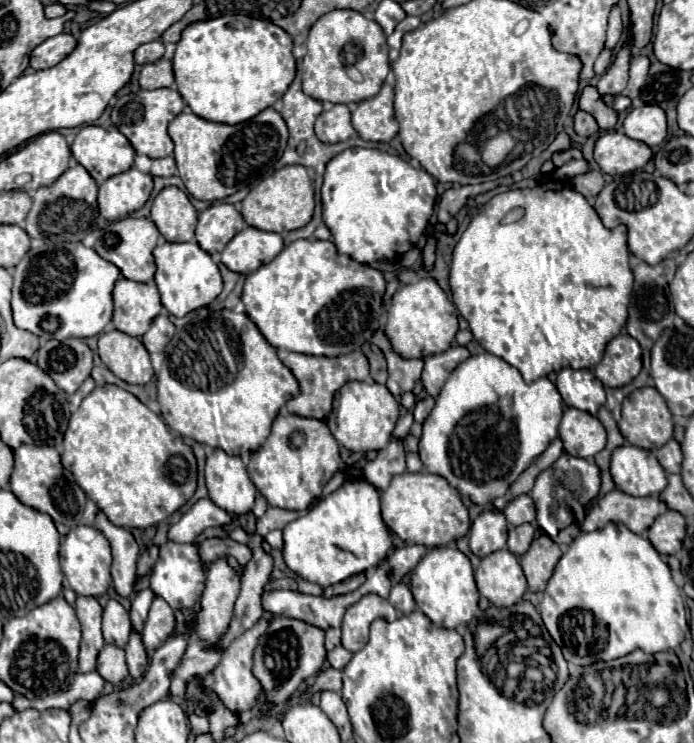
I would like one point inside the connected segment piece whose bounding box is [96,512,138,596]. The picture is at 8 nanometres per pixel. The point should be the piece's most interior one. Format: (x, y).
(124, 548)

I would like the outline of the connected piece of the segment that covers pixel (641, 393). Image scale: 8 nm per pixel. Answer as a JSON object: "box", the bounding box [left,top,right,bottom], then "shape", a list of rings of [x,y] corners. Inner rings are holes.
{"box":[618,386,674,450],"shape":[[[650,386],[634,390],[628,398],[622,404],[622,420],[618,422],[622,436],[638,448],[658,450],[672,438],[674,428],[664,398]]]}

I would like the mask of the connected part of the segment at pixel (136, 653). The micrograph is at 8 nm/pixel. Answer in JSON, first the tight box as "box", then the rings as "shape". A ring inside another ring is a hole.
{"box":[126,632,148,680],"shape":[[[136,632],[130,634],[130,642],[126,646],[126,664],[130,670],[130,678],[134,678],[134,680],[142,678],[148,658],[146,658],[146,650],[142,646],[142,636]]]}

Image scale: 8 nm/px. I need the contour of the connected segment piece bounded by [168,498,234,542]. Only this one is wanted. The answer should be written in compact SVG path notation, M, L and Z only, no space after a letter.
M210 498L198 500L182 518L168 530L168 538L172 542L192 542L196 534L200 534L206 528L214 526L230 526L234 520L230 514L220 510Z

